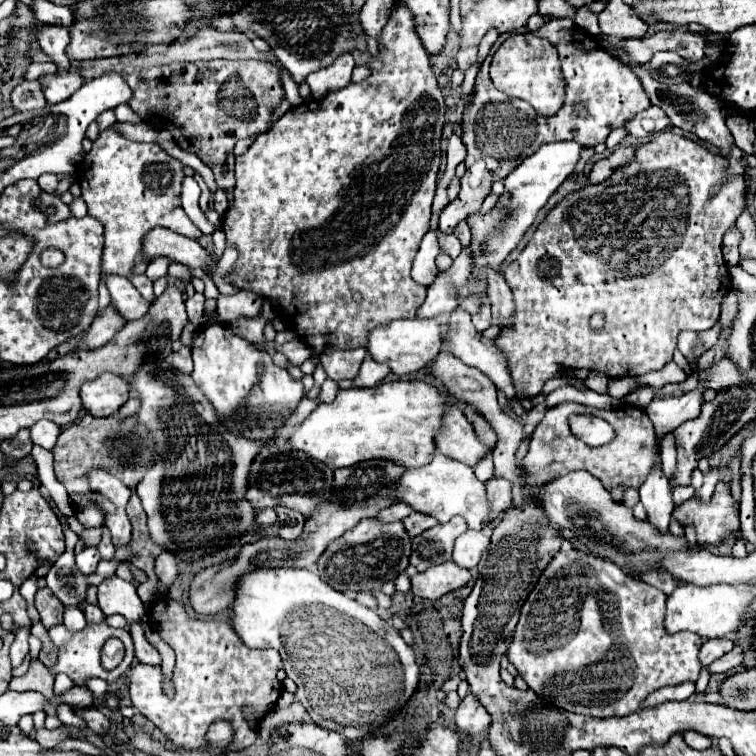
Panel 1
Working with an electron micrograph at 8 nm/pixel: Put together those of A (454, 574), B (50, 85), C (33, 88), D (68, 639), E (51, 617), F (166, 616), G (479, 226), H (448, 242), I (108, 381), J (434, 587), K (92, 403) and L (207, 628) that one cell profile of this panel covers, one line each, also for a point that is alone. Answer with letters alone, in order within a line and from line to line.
A J
B
C
D
E
F L
G
H
I K

